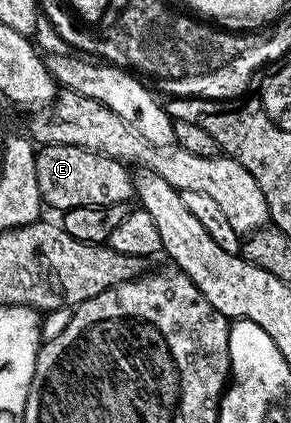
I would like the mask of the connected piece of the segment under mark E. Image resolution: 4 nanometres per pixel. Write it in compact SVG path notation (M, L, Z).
M43 145L36 152L35 162L37 163L37 187L41 187L43 204L50 208L52 205L53 208L59 209L58 211L90 205L122 205L135 197L132 170L124 162L106 157L104 153L94 153L72 145Z

